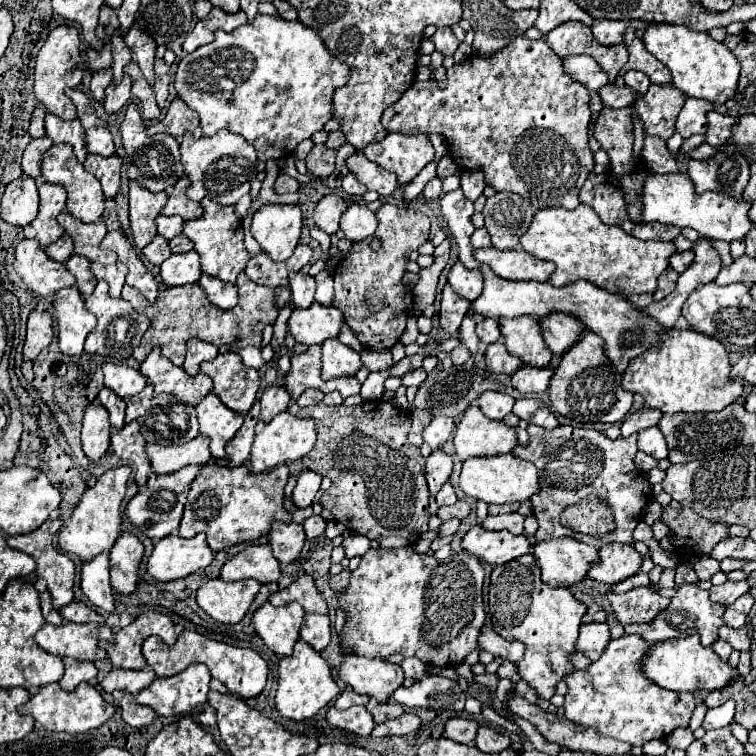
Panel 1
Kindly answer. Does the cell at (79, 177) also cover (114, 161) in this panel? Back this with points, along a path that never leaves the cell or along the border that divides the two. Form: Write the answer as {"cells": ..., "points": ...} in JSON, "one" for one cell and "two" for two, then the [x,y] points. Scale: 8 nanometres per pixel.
{"cells":"two","points":[[83,163],[84,169],[92,173],[92,175],[95,175],[98,178],[98,181],[100,181],[104,197],[107,200]]}

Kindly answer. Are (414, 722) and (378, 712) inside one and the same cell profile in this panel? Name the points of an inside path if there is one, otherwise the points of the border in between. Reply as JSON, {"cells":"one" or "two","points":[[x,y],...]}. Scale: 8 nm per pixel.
{"cells":"two","points":[[375,724],[384,723],[384,721],[395,719],[396,717],[401,717],[402,713],[405,713],[407,710]]}

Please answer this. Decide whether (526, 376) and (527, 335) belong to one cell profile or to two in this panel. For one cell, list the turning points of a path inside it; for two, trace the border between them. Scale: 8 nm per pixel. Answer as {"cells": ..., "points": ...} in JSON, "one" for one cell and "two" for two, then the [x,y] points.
{"cells":"two","points":[[523,365],[539,368],[552,366]]}

